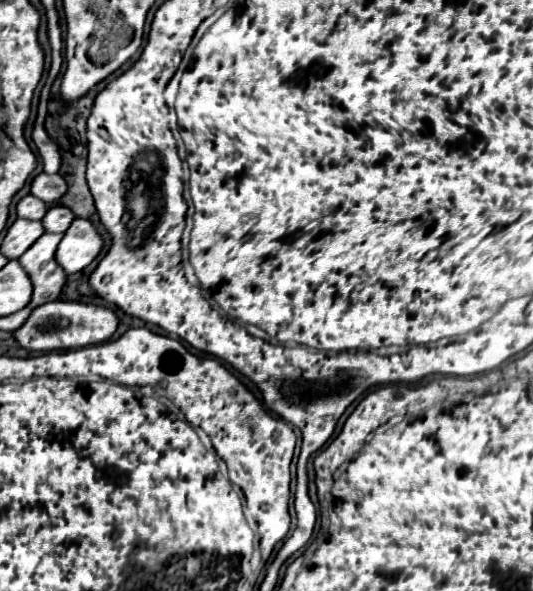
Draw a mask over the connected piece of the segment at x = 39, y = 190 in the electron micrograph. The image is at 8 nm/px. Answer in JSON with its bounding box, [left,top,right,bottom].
[31,174,67,204]

